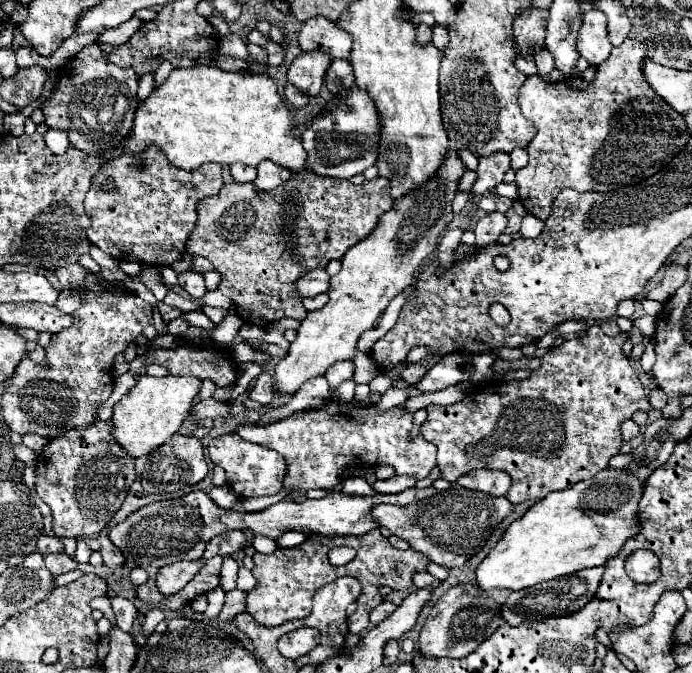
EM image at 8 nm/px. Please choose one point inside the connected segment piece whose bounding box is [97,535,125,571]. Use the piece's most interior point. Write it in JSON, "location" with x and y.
{"location":[112,558]}

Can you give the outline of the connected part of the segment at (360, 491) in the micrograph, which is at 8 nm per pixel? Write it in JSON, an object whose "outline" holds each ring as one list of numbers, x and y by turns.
{"outline":[[349,477,349,479,345,479,341,493,345,493,345,495,361,495,361,497,365,497,365,495,377,495,377,493,367,485,367,481,361,479,361,477]]}

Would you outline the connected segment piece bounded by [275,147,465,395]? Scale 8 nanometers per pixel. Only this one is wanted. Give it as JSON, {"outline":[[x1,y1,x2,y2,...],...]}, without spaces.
{"outline":[[451,147,439,175,431,179,427,187,415,191,415,195,395,201,393,209,381,215,375,231,343,255,341,271,331,277,329,303,323,309,307,313,297,331,297,339,291,343,287,355,275,365,279,395,295,395,305,381,325,375,333,363,355,359,359,337,381,321,381,315,395,295,415,283,421,263,435,251,437,237,441,237,453,219,451,199,463,171,465,165]]}

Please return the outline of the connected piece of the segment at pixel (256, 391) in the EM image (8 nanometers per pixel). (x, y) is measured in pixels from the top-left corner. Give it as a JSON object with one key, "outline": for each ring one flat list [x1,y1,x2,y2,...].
{"outline":[[261,373,261,375,255,379,255,385,253,385,249,397,251,397,253,401,259,401,261,405,269,405,271,399,273,399,273,393,275,393,275,385,273,385,271,375]]}

